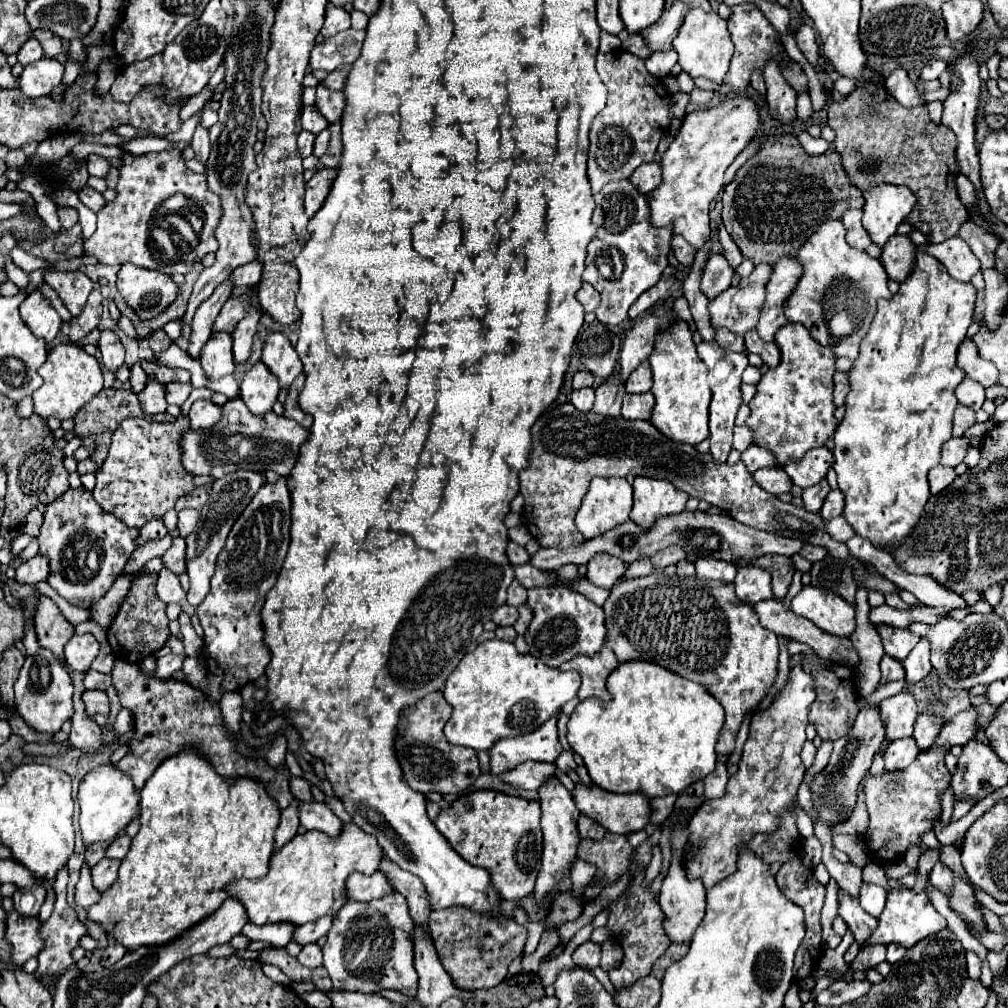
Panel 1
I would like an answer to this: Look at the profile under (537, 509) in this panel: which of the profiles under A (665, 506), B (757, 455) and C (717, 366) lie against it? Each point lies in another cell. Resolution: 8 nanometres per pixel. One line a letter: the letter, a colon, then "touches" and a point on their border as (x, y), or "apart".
A: touches (666, 480)
B: touches (746, 466)
C: touches (716, 460)

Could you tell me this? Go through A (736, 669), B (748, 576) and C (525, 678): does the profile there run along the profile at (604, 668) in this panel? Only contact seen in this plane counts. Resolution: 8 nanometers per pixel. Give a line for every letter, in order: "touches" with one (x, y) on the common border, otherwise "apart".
A: touches (612, 652)
B: apart
C: touches (578, 674)

